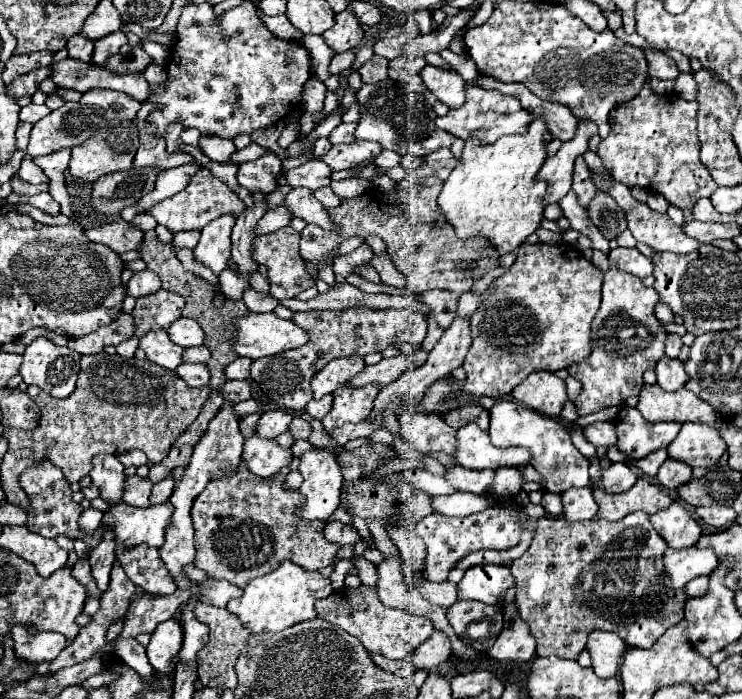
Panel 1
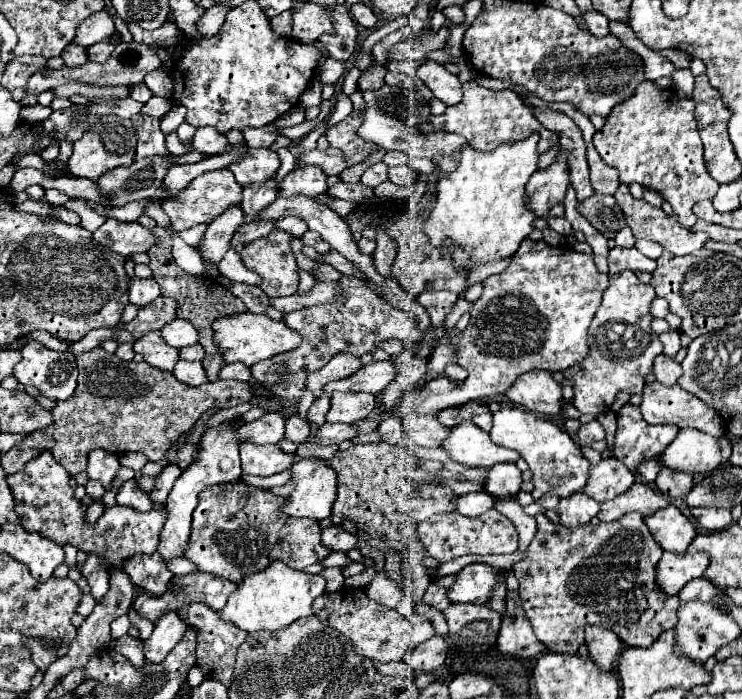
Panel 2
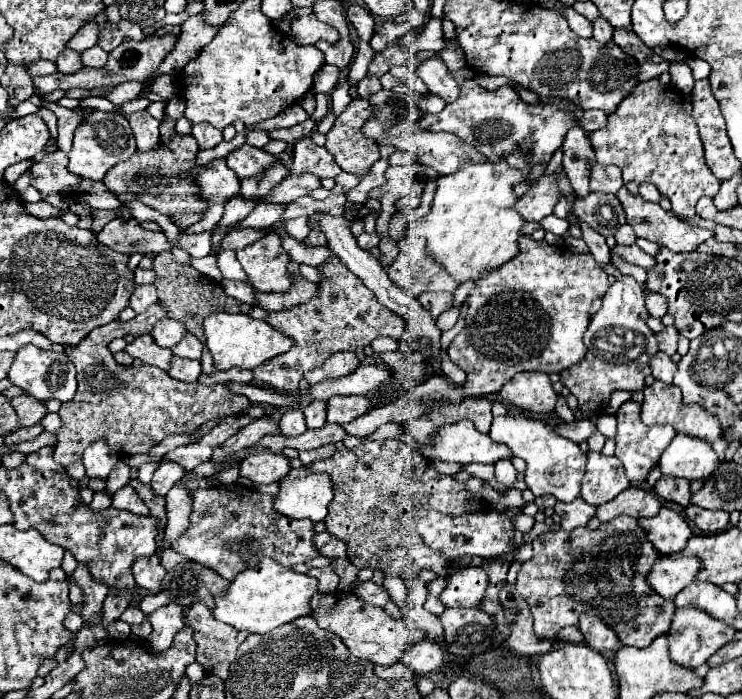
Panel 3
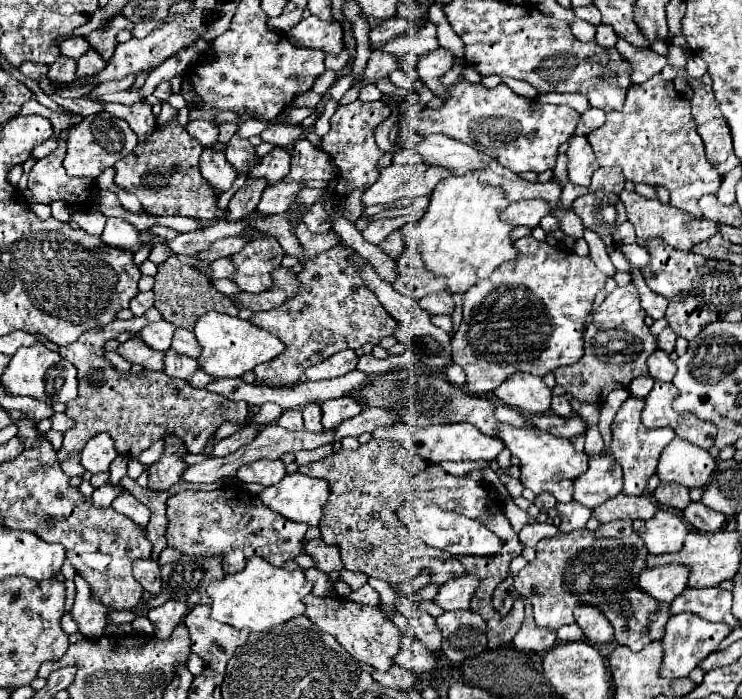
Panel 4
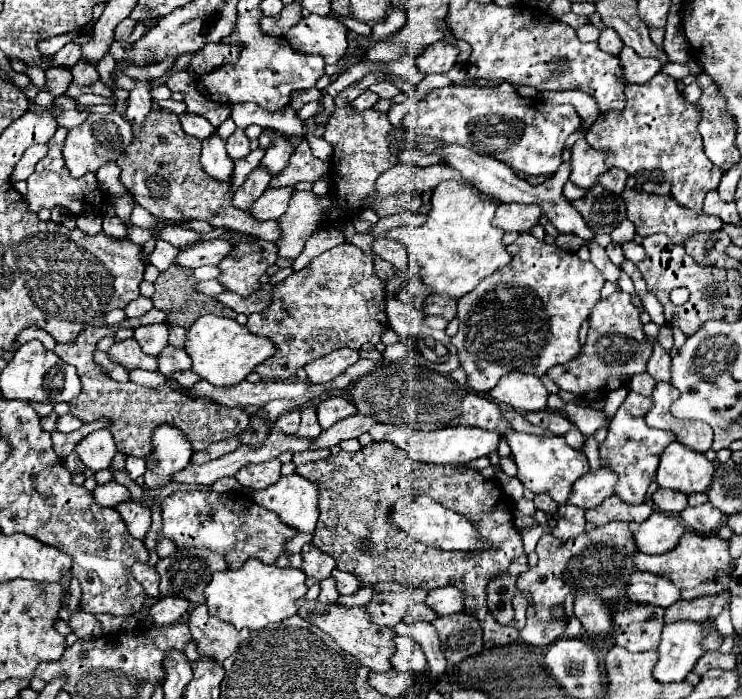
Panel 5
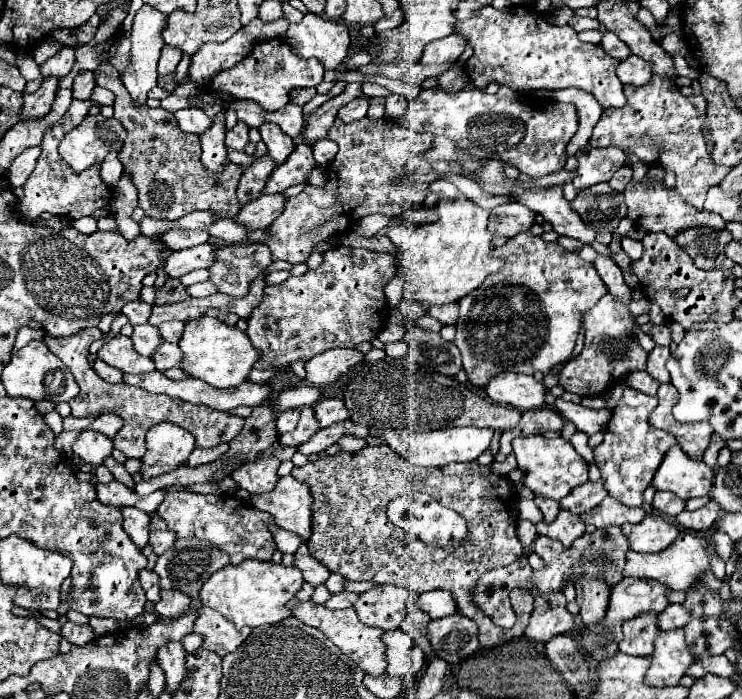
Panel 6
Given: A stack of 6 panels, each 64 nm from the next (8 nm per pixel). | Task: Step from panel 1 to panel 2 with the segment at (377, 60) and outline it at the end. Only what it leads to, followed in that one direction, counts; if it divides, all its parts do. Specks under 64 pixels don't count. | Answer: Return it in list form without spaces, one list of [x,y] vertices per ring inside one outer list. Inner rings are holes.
[[[372,62],[360,76],[358,80],[358,88],[360,90],[376,90],[384,84],[384,76],[386,76],[386,68],[378,62]]]

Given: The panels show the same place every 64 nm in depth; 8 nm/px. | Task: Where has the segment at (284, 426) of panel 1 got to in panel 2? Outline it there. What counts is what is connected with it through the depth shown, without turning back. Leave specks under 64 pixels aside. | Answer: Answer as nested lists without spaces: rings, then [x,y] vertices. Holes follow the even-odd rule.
[[[268,412],[256,422],[240,426],[240,442],[250,440],[256,444],[276,444],[280,438],[284,438],[284,424],[286,416],[280,412]]]

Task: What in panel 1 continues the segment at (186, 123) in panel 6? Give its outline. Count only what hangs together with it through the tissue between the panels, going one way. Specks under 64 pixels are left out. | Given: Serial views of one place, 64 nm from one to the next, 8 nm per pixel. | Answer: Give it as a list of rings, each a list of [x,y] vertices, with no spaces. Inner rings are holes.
[[[200,136],[200,148],[202,154],[218,162],[228,162],[230,156],[236,152],[232,140],[216,140],[216,136]]]

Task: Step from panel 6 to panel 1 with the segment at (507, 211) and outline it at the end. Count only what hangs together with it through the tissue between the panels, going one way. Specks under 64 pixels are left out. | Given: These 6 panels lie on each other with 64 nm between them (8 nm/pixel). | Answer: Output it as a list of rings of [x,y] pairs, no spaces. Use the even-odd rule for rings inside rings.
[[[580,120],[576,128],[576,136],[562,144],[562,148],[544,162],[540,168],[540,176],[548,180],[548,200],[544,204],[554,204],[572,188],[572,172],[574,160],[588,150],[588,142],[594,134],[598,134],[598,126],[590,120]]]

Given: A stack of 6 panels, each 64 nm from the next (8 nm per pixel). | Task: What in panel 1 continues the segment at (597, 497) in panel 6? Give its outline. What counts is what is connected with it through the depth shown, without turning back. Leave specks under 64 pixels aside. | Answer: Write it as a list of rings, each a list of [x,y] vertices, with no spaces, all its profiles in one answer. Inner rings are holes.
[[[616,462],[602,472],[602,486],[614,494],[628,492],[636,480],[638,480],[638,474],[626,462]]]

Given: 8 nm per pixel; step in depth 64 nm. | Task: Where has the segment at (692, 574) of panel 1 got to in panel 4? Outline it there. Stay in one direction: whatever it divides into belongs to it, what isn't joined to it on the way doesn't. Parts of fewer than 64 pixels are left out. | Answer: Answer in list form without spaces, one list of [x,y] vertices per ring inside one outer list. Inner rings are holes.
[[[664,564],[656,568],[646,568],[640,574],[640,586],[656,600],[672,602],[688,584],[690,566],[686,564]]]

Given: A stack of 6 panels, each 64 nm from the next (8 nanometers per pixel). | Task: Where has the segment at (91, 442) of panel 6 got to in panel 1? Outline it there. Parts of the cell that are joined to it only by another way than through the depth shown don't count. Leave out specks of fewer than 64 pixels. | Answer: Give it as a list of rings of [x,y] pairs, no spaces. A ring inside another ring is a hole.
[[[96,456],[94,468],[90,472],[92,484],[98,486],[100,498],[108,502],[108,506],[116,506],[122,500],[124,486],[126,486],[126,474],[124,466],[116,456]]]

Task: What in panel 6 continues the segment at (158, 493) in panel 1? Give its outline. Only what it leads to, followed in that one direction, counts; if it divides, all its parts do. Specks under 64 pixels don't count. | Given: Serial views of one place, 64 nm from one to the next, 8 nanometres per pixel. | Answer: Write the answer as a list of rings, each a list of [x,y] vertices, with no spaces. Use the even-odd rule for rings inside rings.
[[[160,422],[146,434],[146,454],[142,460],[142,478],[150,480],[186,464],[194,450],[194,438],[172,422]]]

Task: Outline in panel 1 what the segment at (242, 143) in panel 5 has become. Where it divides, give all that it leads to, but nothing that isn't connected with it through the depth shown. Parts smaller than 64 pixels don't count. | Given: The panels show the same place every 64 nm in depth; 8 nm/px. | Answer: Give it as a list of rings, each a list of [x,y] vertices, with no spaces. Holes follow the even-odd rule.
[[[266,154],[258,160],[240,164],[238,184],[250,192],[262,192],[264,196],[278,188],[278,174],[282,170],[282,162],[274,154]]]

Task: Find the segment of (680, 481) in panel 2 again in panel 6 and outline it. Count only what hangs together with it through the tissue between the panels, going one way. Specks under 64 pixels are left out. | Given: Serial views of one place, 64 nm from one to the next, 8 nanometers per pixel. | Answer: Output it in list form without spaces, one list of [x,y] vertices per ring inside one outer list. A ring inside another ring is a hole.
[[[656,492],[654,494],[654,500],[652,500],[652,506],[658,512],[662,512],[662,514],[678,516],[684,510],[686,502],[682,498],[678,498],[676,494],[672,494],[672,492]]]

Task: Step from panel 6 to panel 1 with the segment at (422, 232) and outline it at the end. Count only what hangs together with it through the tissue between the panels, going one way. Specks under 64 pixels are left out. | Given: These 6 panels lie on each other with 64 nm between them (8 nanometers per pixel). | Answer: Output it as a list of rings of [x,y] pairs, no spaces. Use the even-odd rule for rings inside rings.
[[[536,114],[532,116],[528,124],[526,134],[512,134],[512,136],[502,136],[494,144],[480,144],[478,136],[470,136],[464,144],[462,152],[462,166],[452,170],[448,180],[444,182],[444,188],[438,196],[438,206],[440,212],[446,216],[446,220],[456,228],[456,234],[460,238],[468,236],[478,236],[484,234],[488,236],[490,244],[496,244],[502,254],[514,252],[530,234],[536,232],[536,228],[542,222],[544,214],[544,194],[548,184],[544,180],[538,180],[538,170],[542,168],[546,160],[546,140],[544,134],[550,134],[546,126],[546,116]]]

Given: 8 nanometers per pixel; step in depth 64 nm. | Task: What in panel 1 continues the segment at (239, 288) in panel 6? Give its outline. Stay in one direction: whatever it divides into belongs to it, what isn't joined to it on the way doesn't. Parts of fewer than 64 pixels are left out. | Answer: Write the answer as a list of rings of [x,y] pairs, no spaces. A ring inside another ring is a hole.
[[[280,228],[272,234],[258,236],[256,238],[256,248],[254,248],[254,258],[258,264],[268,266],[268,280],[270,280],[270,294],[276,300],[284,298],[296,298],[300,292],[306,288],[316,286],[316,278],[308,272],[302,256],[300,256],[300,232],[294,228]]]

